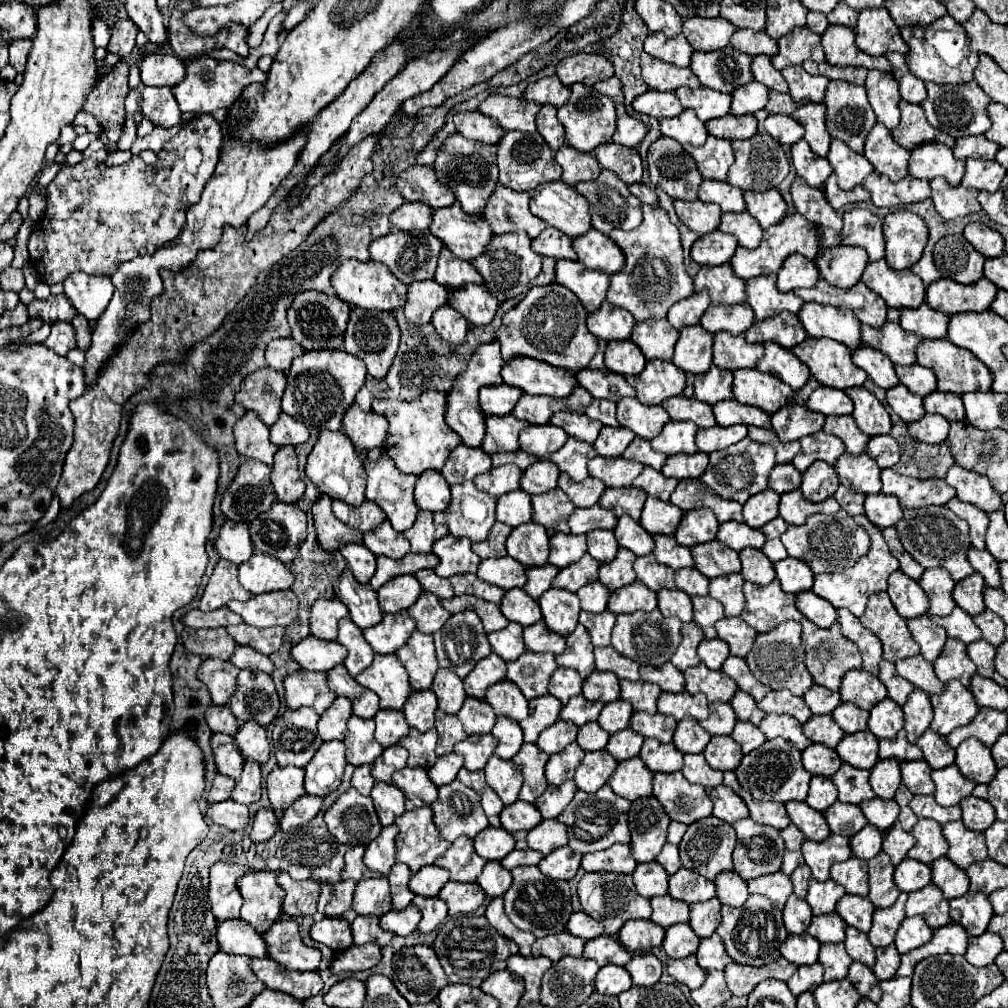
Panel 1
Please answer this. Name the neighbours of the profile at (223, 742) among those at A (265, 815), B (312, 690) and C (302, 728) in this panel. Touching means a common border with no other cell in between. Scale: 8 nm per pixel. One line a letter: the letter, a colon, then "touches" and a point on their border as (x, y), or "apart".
A: apart
B: apart
C: apart

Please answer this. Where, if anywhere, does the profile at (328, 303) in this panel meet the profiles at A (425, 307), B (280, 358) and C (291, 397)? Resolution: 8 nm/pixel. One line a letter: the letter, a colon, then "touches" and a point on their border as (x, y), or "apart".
A: apart
B: touches (298, 343)
C: touches (324, 349)

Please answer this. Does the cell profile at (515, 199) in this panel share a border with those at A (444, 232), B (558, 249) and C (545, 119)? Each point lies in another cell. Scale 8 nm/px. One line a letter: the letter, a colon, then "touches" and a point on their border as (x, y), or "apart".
A: touches (488, 224)
B: touches (539, 234)
C: apart

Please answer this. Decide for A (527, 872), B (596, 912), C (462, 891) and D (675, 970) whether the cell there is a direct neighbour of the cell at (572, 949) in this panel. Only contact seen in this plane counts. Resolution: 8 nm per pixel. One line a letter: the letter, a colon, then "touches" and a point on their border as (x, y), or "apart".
A: touches (550, 933)
B: apart
C: apart
D: apart

